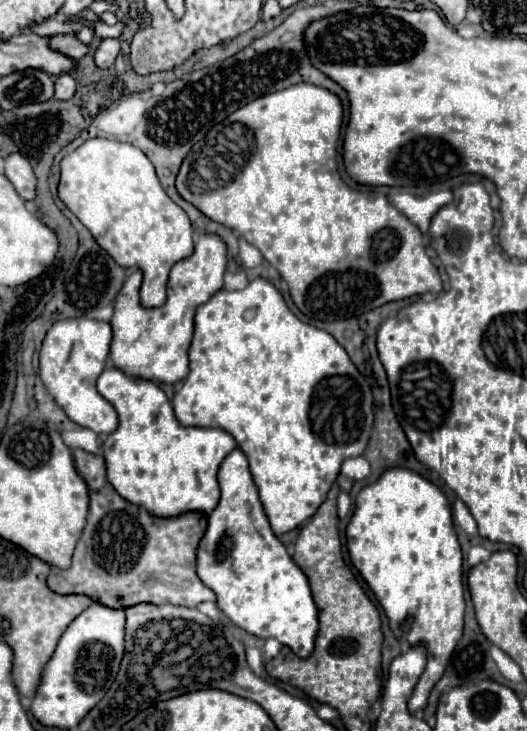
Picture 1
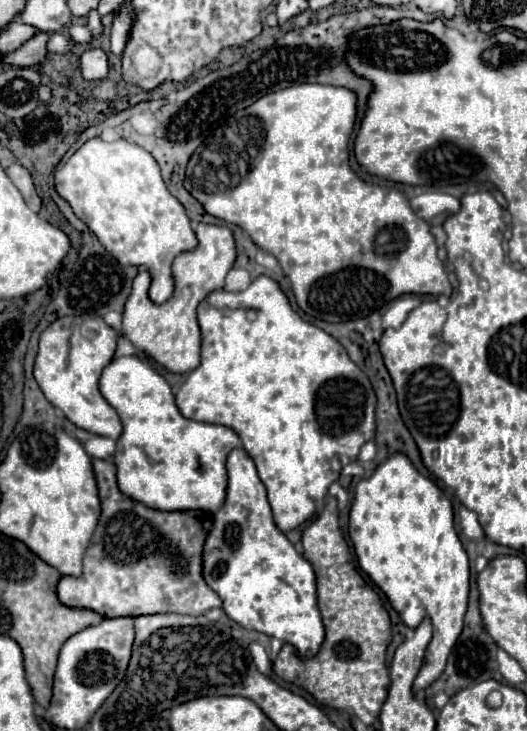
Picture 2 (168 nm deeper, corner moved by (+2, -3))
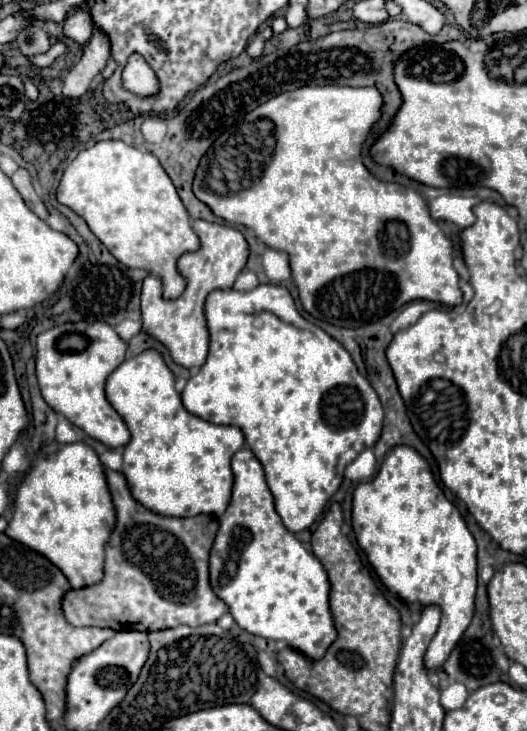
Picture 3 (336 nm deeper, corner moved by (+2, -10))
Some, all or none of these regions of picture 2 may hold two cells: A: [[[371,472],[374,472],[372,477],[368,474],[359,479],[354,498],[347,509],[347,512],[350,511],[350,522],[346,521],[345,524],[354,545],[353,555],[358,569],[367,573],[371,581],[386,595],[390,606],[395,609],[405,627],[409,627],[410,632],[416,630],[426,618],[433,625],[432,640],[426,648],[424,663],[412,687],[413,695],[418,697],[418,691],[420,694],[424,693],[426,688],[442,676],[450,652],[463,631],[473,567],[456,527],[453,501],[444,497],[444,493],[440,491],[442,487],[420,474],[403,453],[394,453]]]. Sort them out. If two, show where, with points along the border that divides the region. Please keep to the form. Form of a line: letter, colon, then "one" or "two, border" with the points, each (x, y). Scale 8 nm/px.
A: one

